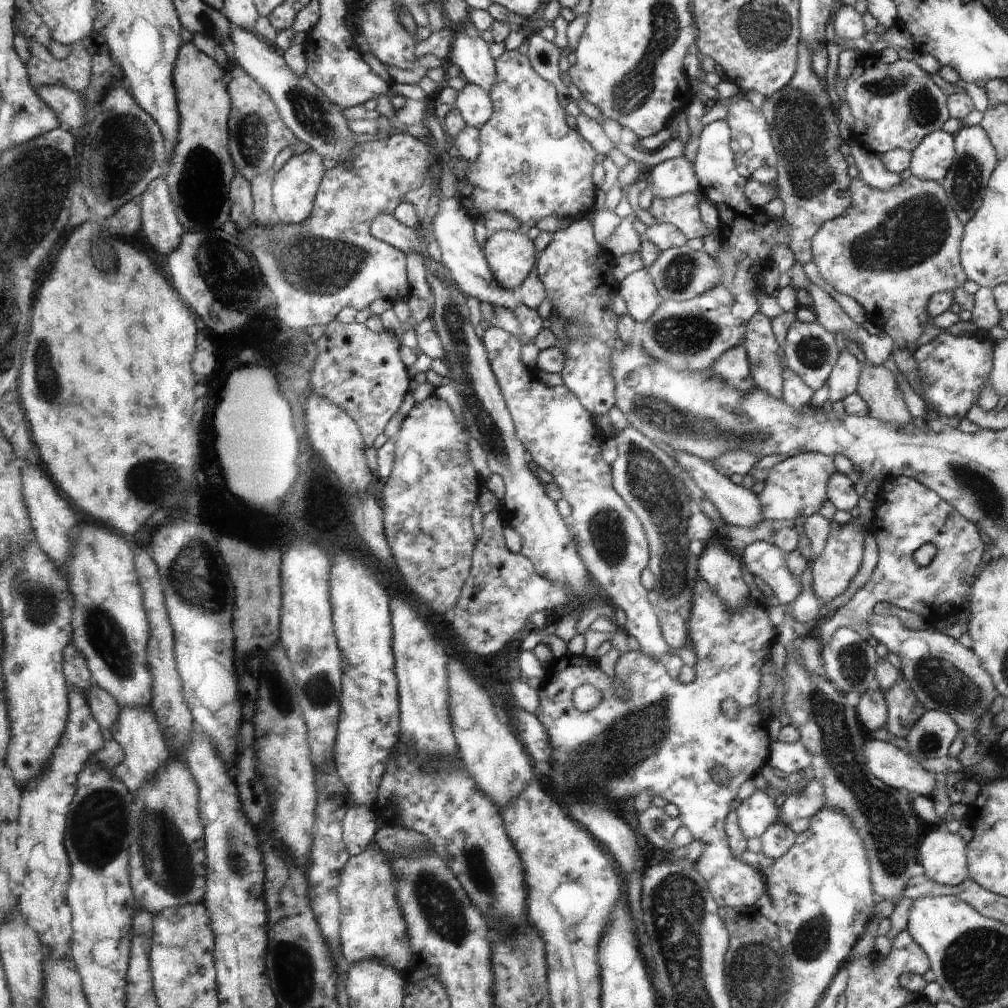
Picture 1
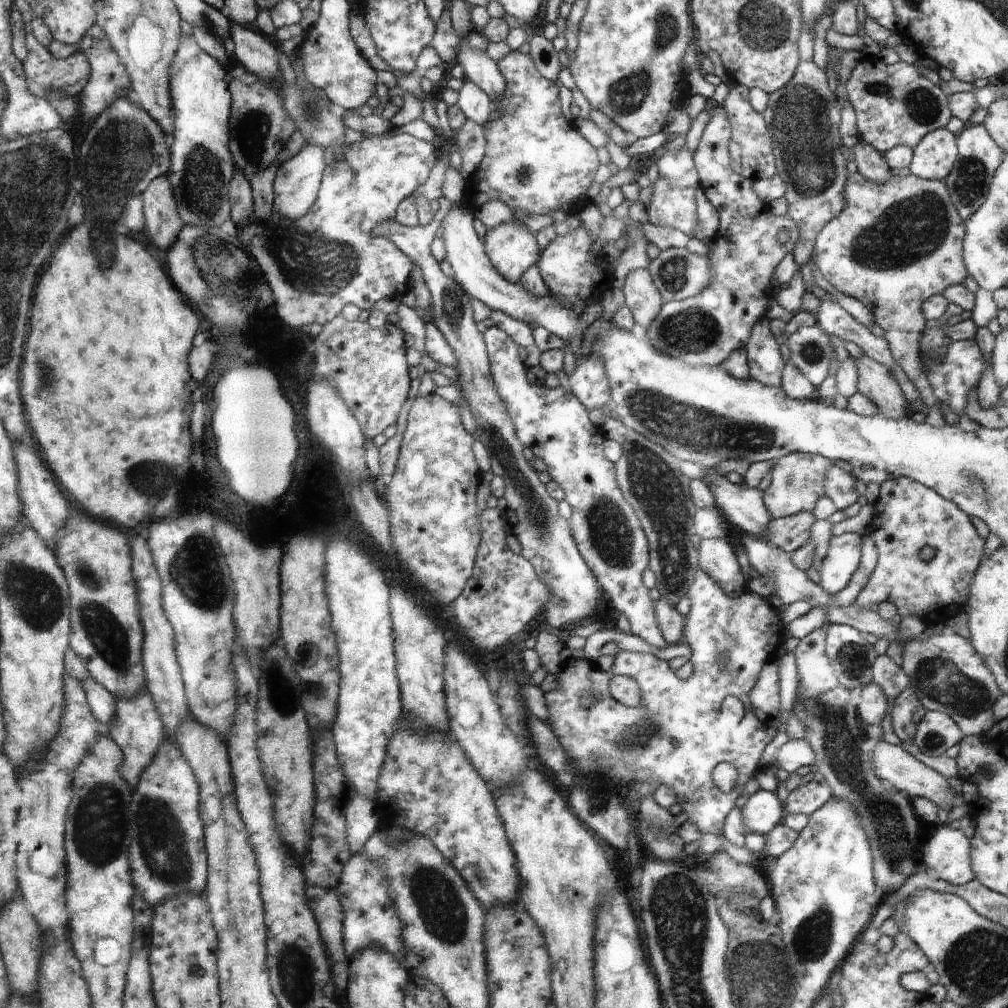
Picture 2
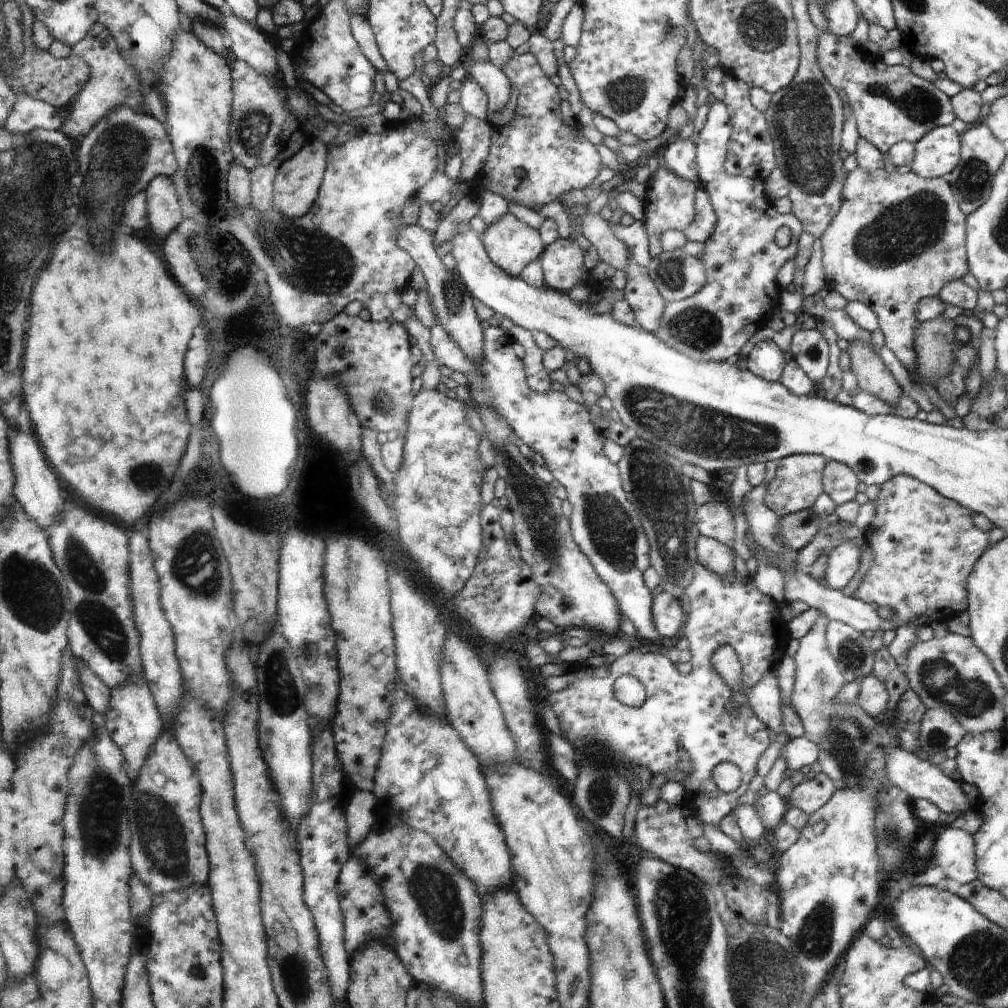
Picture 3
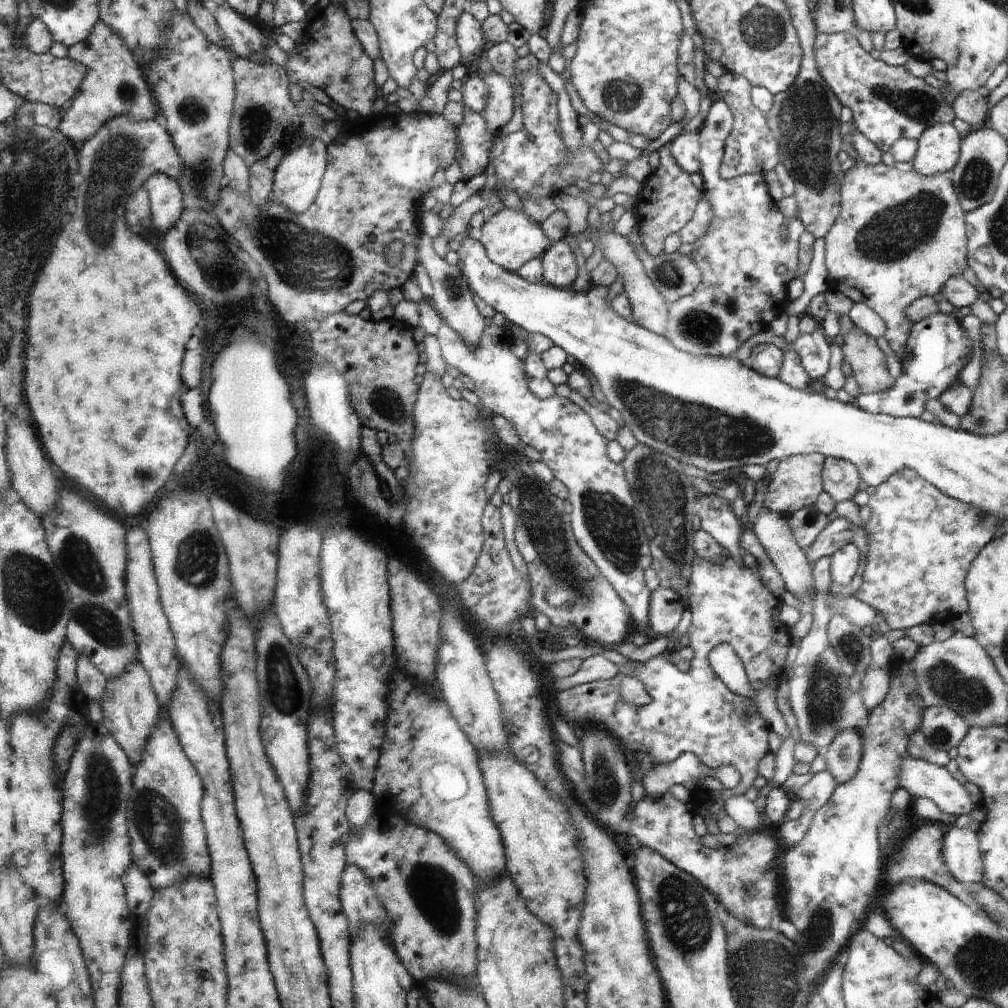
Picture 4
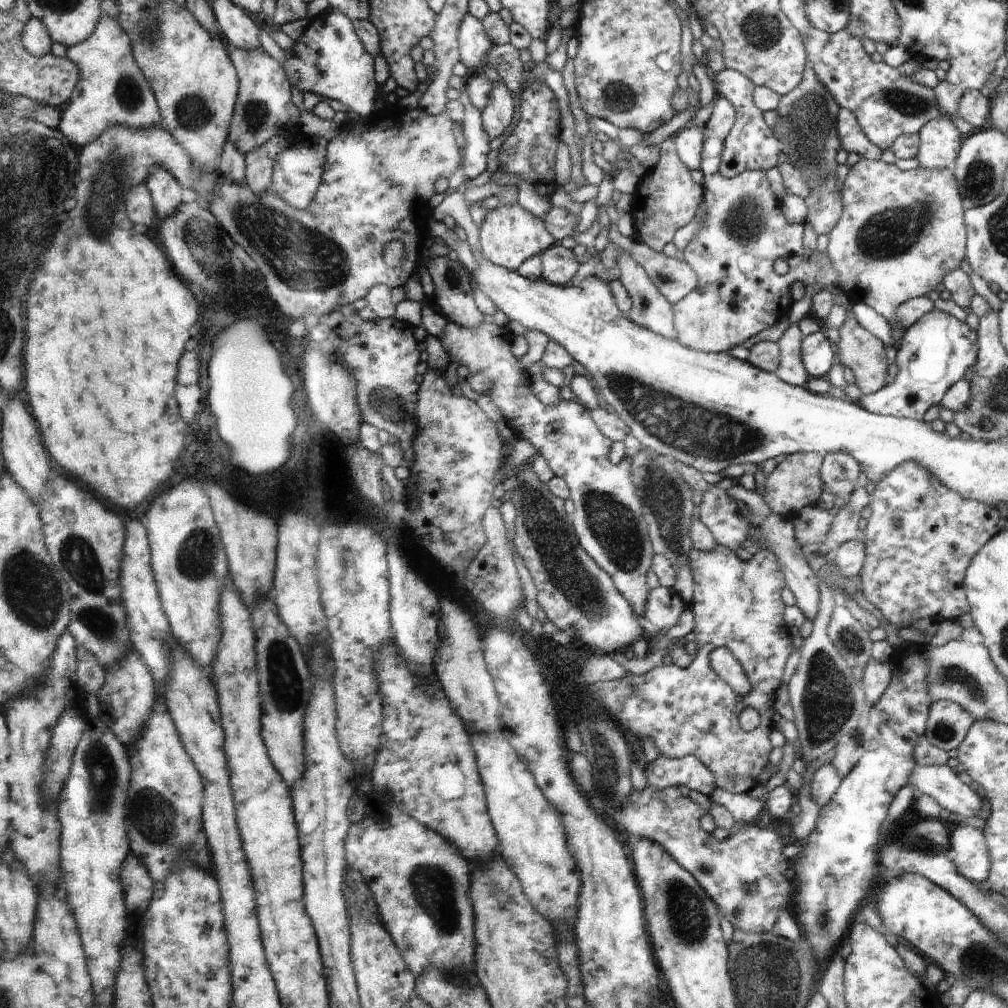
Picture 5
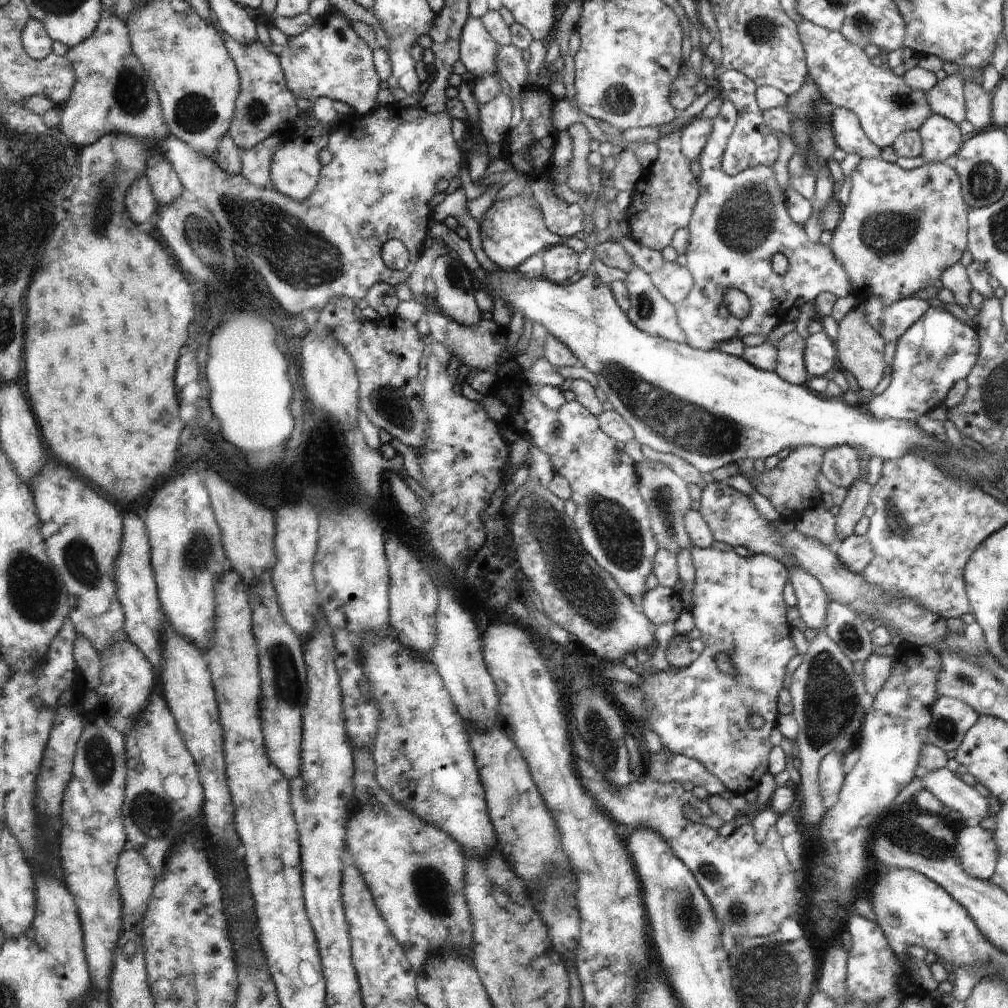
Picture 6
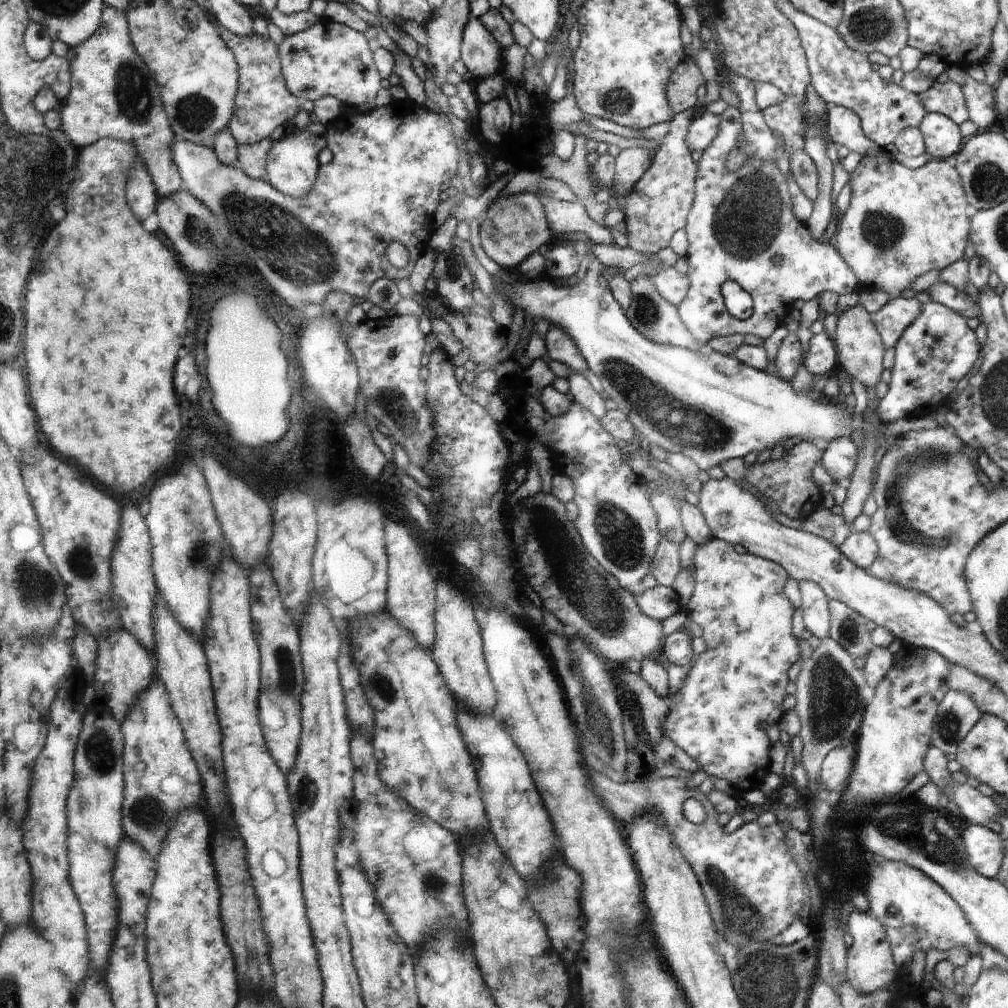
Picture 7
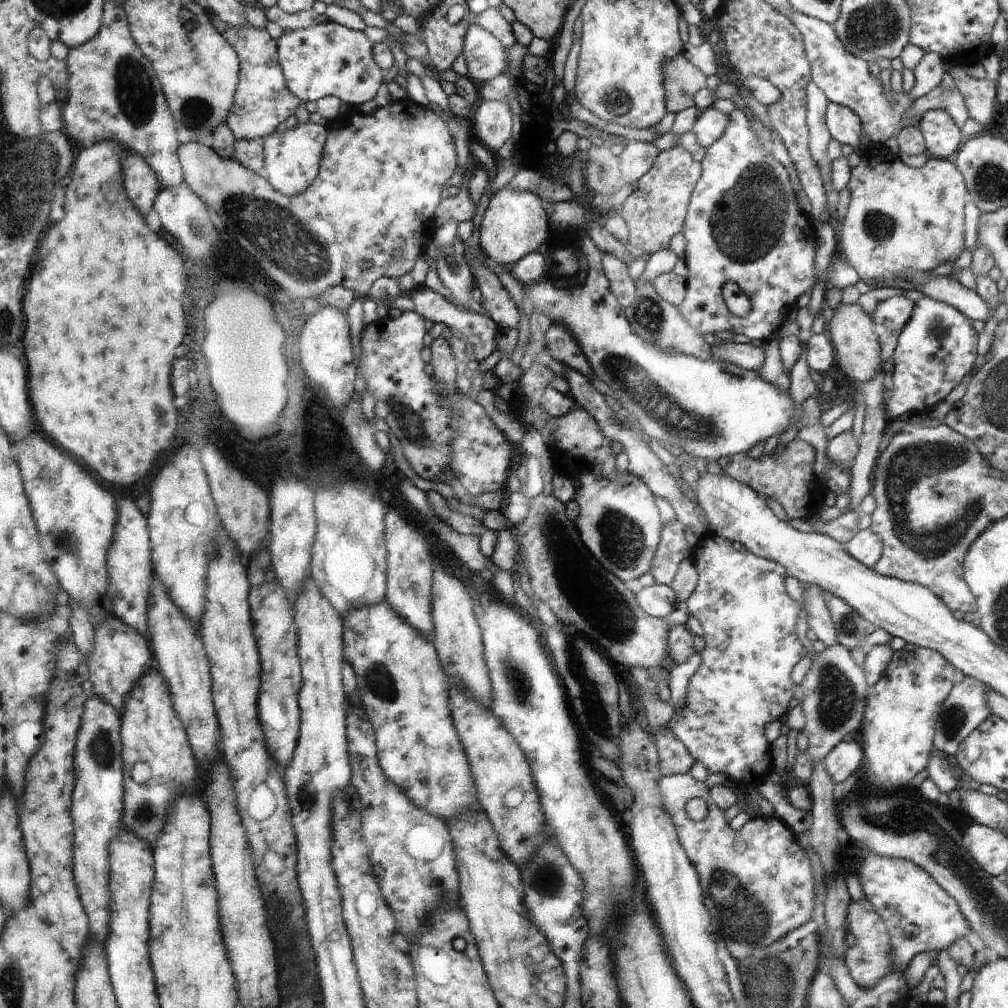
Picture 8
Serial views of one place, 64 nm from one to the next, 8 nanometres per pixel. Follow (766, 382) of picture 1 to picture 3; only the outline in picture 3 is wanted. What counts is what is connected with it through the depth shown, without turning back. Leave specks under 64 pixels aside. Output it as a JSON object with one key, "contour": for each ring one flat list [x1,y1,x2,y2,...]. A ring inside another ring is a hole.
{"contour":[[770,340,756,342,744,360,745,368,760,378,778,382,788,357]]}

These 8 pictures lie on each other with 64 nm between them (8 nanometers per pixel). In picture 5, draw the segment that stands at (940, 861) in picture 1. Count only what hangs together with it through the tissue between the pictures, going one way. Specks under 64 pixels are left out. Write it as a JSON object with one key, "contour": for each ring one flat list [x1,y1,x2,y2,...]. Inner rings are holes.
{"contour":[[956,825,953,845,958,871,972,882,984,882,990,874,992,862,982,830,970,825]]}

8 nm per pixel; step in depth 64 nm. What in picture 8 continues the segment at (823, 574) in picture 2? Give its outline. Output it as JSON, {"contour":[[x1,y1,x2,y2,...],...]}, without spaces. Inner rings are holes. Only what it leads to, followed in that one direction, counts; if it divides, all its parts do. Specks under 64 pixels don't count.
{"contour":[[868,528,859,530,852,536,845,544,845,548,858,562,873,568,881,560,885,544,880,535]]}

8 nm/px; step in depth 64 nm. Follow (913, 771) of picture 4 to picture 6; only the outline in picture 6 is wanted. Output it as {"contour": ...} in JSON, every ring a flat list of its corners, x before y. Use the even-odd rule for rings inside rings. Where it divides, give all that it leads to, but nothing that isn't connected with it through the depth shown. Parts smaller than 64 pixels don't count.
{"contour":[[946,767,936,770,936,772,921,771,924,787,930,790,940,802,945,811,956,810,963,816,963,822,969,824,979,824,990,815,990,807,986,797,972,786,964,783,954,772]]}

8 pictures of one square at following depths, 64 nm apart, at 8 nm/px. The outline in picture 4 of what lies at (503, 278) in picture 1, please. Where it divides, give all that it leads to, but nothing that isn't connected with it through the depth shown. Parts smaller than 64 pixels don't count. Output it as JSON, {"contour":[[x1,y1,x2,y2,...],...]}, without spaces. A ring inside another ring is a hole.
{"contour":[[506,207,485,220,479,241,485,246,489,258,495,264,512,273,518,272,526,262,540,256,546,248,550,248,550,238,540,223,532,220,523,210]]}

